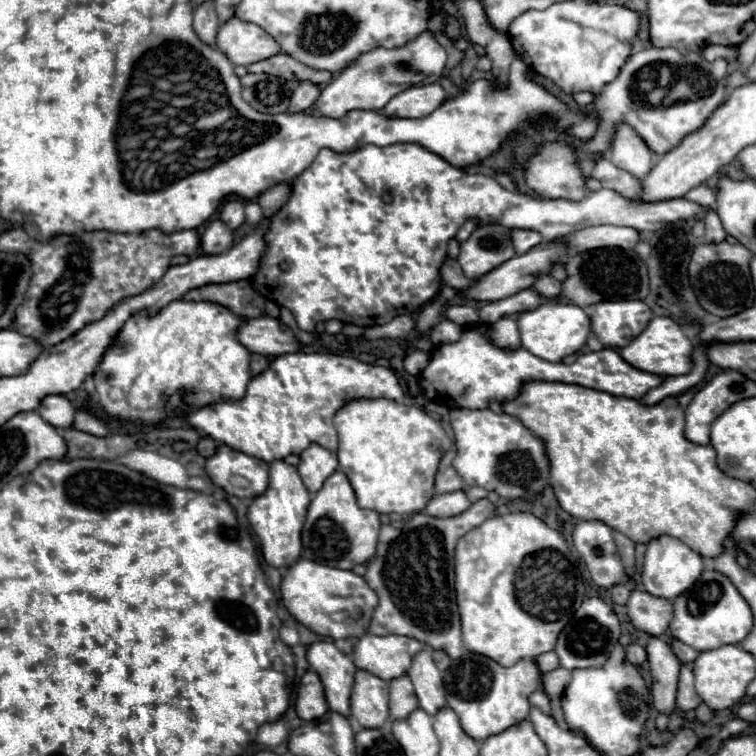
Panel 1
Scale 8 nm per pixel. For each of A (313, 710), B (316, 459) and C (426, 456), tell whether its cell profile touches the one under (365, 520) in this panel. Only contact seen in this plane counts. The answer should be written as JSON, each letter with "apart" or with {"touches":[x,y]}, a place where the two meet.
{"A":"apart","B":{"touches":[324,482]},"C":{"touches":[356,496]}}

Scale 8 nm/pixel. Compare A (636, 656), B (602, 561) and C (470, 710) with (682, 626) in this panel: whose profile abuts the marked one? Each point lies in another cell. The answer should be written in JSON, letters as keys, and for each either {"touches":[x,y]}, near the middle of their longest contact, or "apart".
{"A":"apart","B":"apart","C":"apart"}

